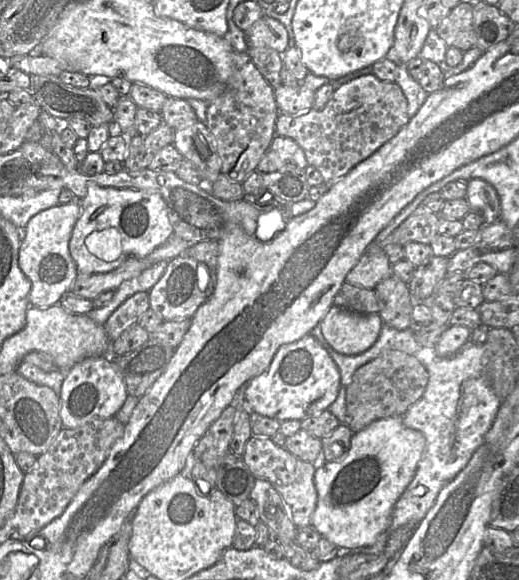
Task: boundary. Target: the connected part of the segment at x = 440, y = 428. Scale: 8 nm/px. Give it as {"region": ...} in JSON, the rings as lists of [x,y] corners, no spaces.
{"region":[[[319,324],[310,334],[329,353],[340,371],[341,387],[339,394],[328,410],[341,424],[346,424],[346,387],[351,383],[354,373],[382,353],[397,350],[413,355],[425,366],[428,372],[428,383],[422,397],[401,417],[407,428],[420,431],[424,435],[425,450],[412,481],[394,506],[389,528],[379,536],[373,546],[361,549],[366,552],[383,553],[391,532],[402,525],[418,525],[423,520],[434,505],[439,492],[466,467],[474,452],[483,443],[486,433],[496,418],[502,401],[483,376],[484,346],[469,341],[454,355],[441,357],[437,354],[435,346],[425,346],[419,343],[414,331],[410,328],[397,330],[383,324],[379,337],[371,348],[358,355],[343,355],[336,352],[327,343]]]}

